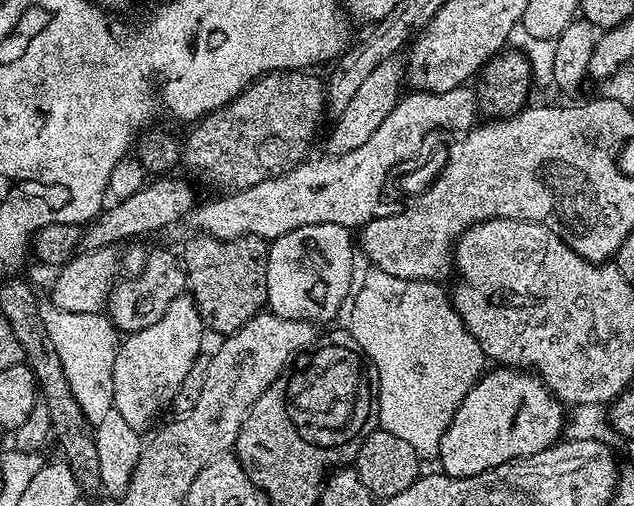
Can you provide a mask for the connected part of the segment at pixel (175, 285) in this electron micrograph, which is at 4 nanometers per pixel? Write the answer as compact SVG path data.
M151 250L144 269L138 276L126 277L115 282L108 300L108 318L119 332L131 333L144 330L150 325L156 325L172 305L172 301L176 301L187 287L186 272L179 256L175 252L173 255L170 251Z

